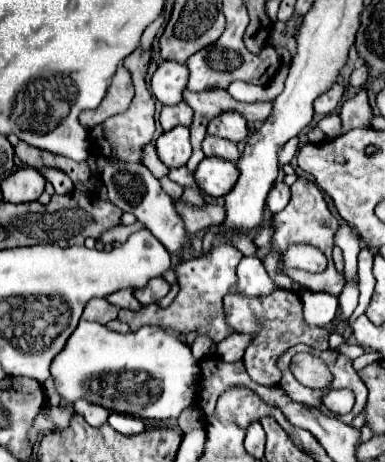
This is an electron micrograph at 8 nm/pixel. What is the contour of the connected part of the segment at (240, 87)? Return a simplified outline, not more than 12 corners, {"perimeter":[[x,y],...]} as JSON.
{"perimeter":[[281,66],[271,86],[233,82],[227,92],[239,102],[273,100],[284,90],[289,66]]}

